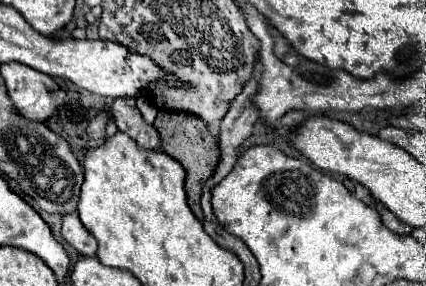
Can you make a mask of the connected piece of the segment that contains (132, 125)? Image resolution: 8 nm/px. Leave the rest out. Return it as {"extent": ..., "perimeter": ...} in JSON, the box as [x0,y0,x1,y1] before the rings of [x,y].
{"extent":[112,97,160,151],"perimeter":[[[134,97],[116,99],[112,103],[112,115],[114,115],[118,131],[130,135],[138,143],[138,147],[148,149],[148,151],[154,151],[160,147],[158,131],[142,119]]]}

